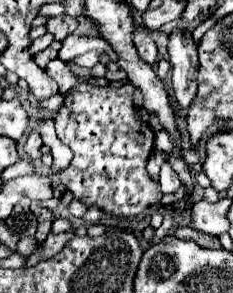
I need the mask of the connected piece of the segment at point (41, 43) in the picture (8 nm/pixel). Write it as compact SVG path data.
M47 32L43 36L37 39L34 39L32 41L31 45L29 46L29 52L32 55L37 54L41 52L42 50L46 49L53 40L54 40L53 35Z

